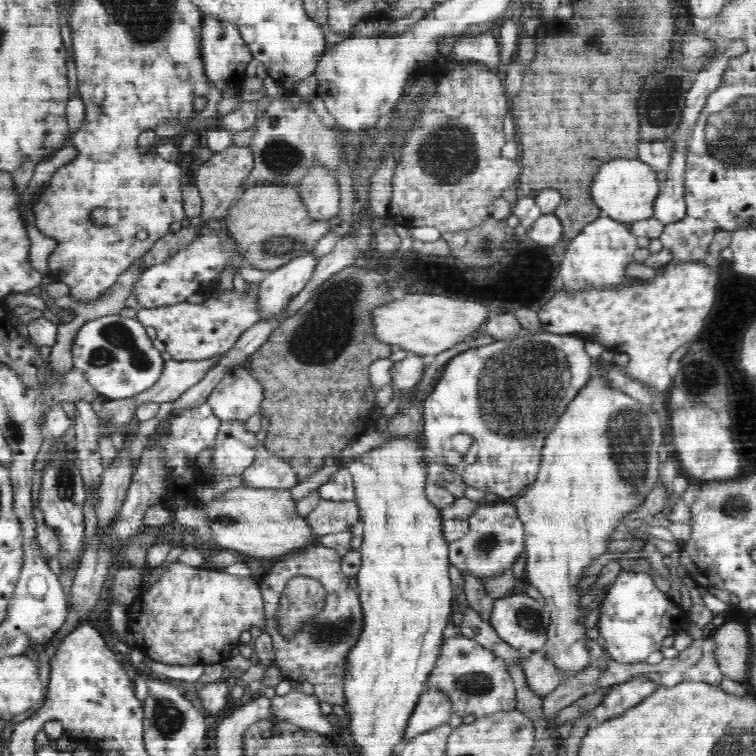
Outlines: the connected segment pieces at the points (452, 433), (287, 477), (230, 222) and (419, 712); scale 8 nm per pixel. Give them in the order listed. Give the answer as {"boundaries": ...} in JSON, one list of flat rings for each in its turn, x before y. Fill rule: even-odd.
{"boundaries":[[[552,333,520,334,511,340,500,340,491,344,470,348,457,354,450,359,442,368,437,379,433,383,433,389,423,400,423,431,426,439,426,459,428,462,437,462,438,464,448,464,454,470,458,471,466,486,476,487,484,492,487,490,493,492,495,496,510,498,520,494,525,486,532,485,536,480,540,462,542,461,542,448,546,437,560,418,564,414,569,402,584,389,591,380,590,366,592,366,591,357,584,350,583,339,572,335,556,335]],[[262,445,257,449,254,462,243,472,242,481,245,487,281,489,301,483,292,466]],[[264,183,243,189,238,200,229,208,223,223,229,236,236,240,237,248,240,255,246,259,246,264,262,271,276,270,302,254,312,253,315,245,331,230,330,219,316,221,308,214,308,207,304,205,296,186,278,185,278,183]],[[435,689,425,690,420,695,414,712,408,720,408,726,403,734,404,742,442,724,449,723,451,714,451,701,448,701,443,692]]]}

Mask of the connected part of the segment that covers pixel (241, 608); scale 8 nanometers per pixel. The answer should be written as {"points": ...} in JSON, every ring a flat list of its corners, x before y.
{"points":[[175,561,168,564,160,580,148,590,142,588,138,597,128,606,127,631,136,657,148,657,164,664,218,664,231,657,232,650,240,644,240,634,256,626,267,626,263,608,260,582,255,576,241,578,224,570,193,567]]}

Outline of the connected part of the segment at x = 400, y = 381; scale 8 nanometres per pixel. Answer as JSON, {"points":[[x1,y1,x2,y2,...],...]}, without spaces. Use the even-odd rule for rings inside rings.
{"points":[[408,352,402,360,392,364,392,388,400,391,412,390,421,382,424,368,426,368,430,360,431,358]]}

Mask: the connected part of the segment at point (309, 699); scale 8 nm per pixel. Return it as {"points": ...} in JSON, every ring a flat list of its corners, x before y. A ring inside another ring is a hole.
{"points":[[292,688,284,696,274,696,272,701,272,715,269,720,272,724,286,721,302,730,319,732,321,735,330,734,334,728,322,714,321,702,316,695,308,695]]}

